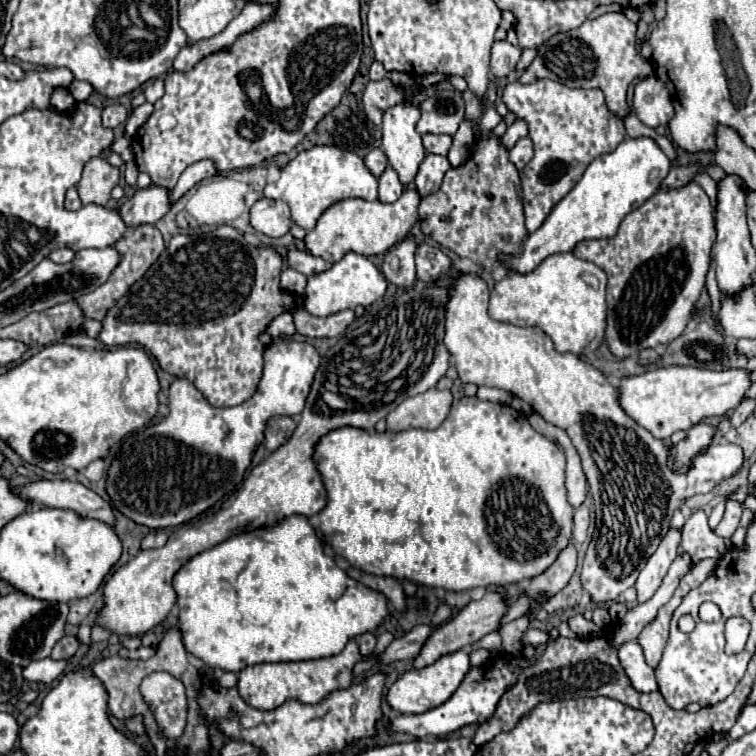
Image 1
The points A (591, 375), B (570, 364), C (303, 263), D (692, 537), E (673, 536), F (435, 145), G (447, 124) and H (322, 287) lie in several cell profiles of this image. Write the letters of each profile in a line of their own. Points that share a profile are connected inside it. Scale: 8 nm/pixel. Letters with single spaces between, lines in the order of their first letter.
A B
C
D
E
F
G
H

